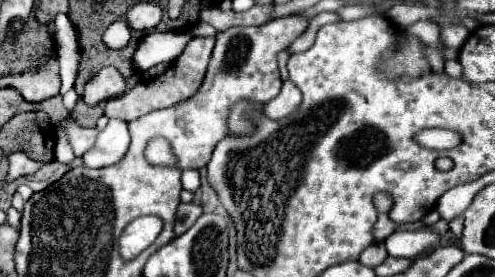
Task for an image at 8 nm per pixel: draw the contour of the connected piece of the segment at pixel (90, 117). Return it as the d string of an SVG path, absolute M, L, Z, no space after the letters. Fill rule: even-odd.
M79 99L75 109L71 111L71 119L77 121L79 125L83 125L83 127L95 127L95 123L101 115L103 115L103 105L101 103L95 105L95 107L89 107L89 105L83 103L83 99ZM77 113L79 113L79 121L77 121Z

